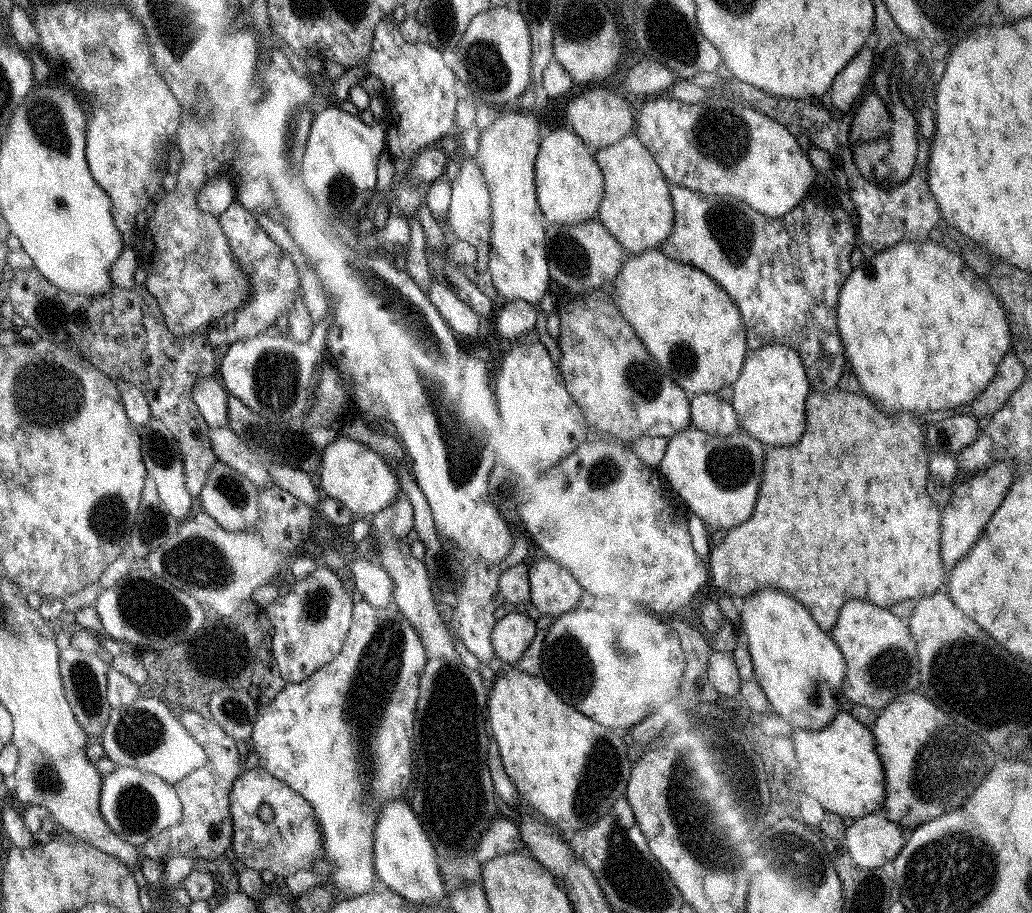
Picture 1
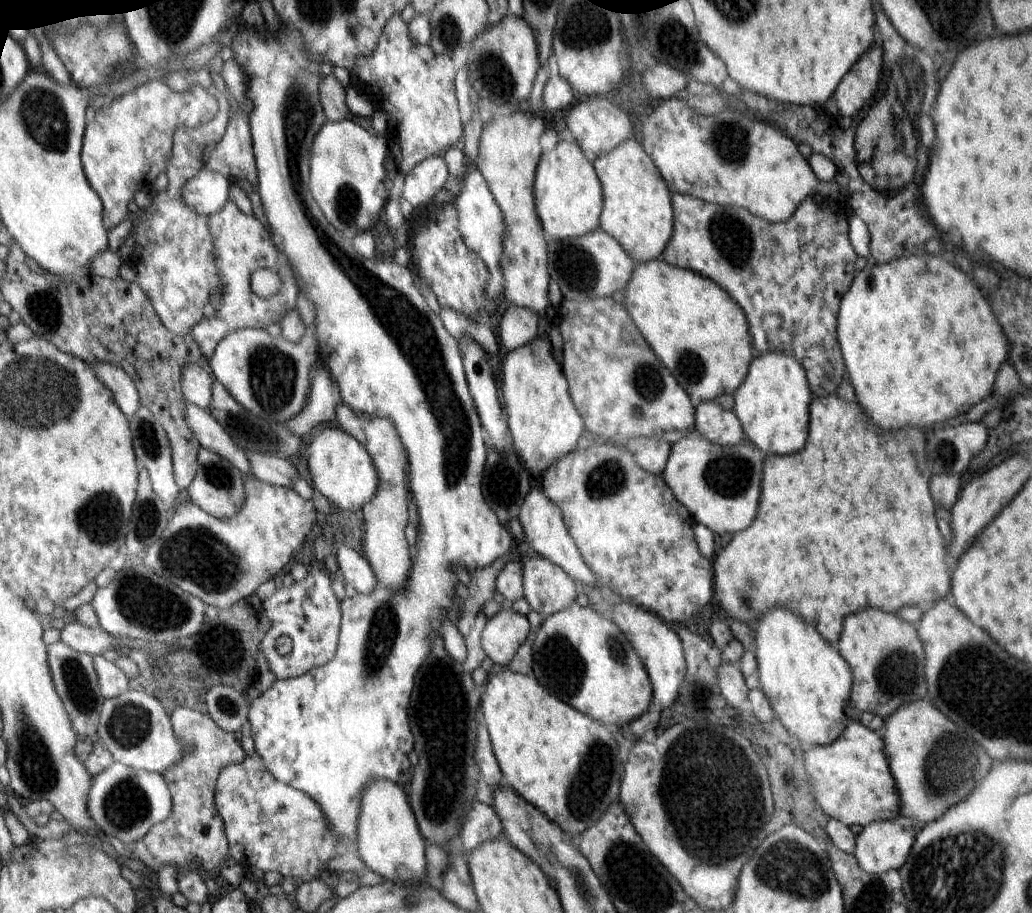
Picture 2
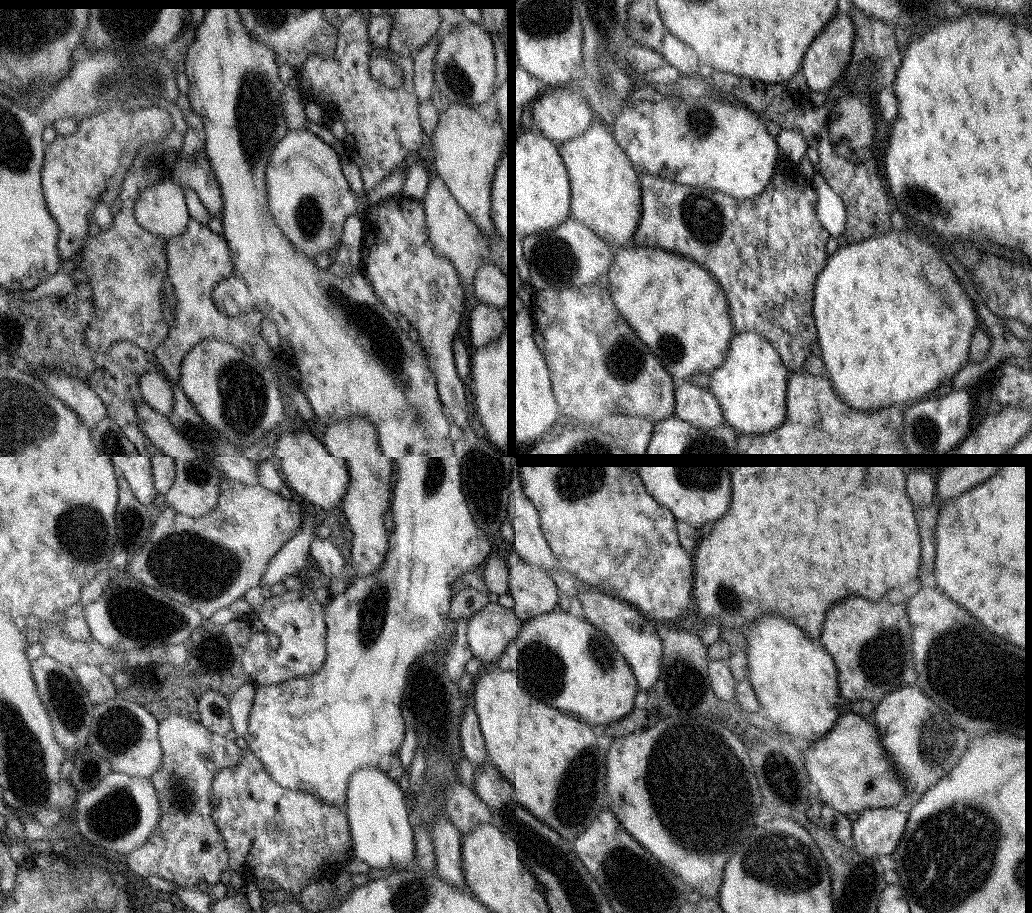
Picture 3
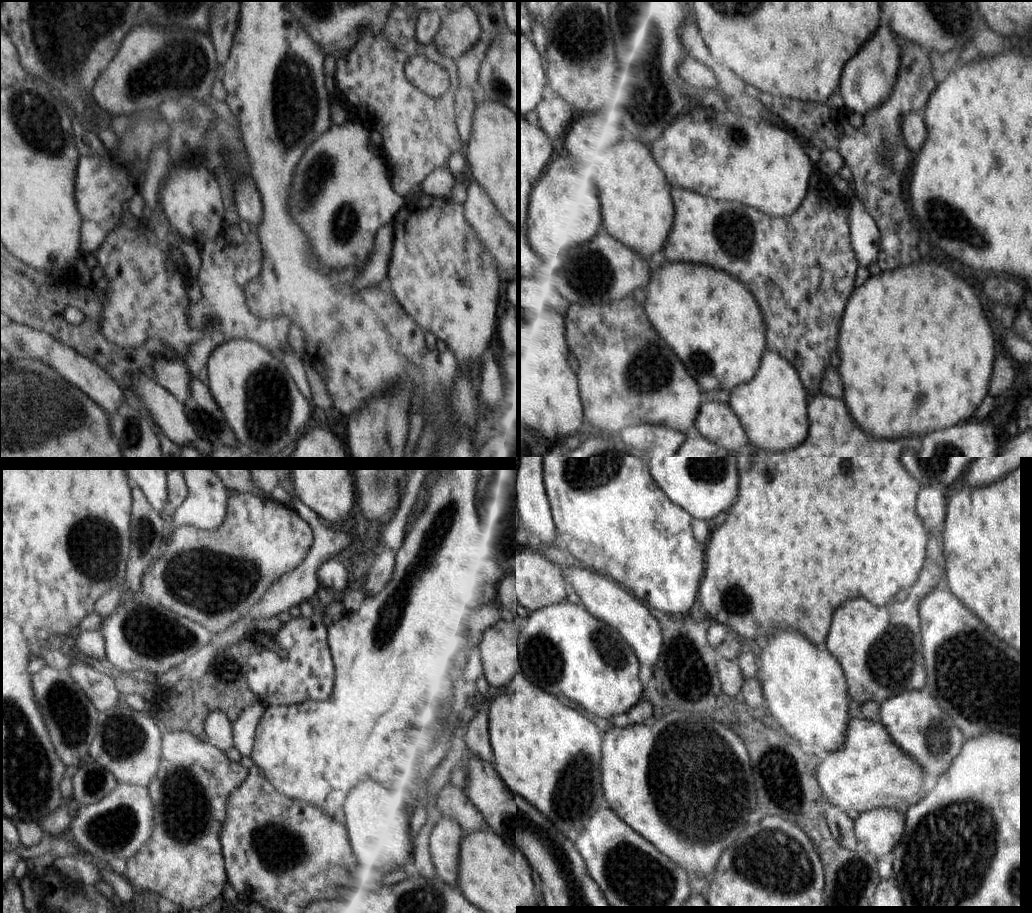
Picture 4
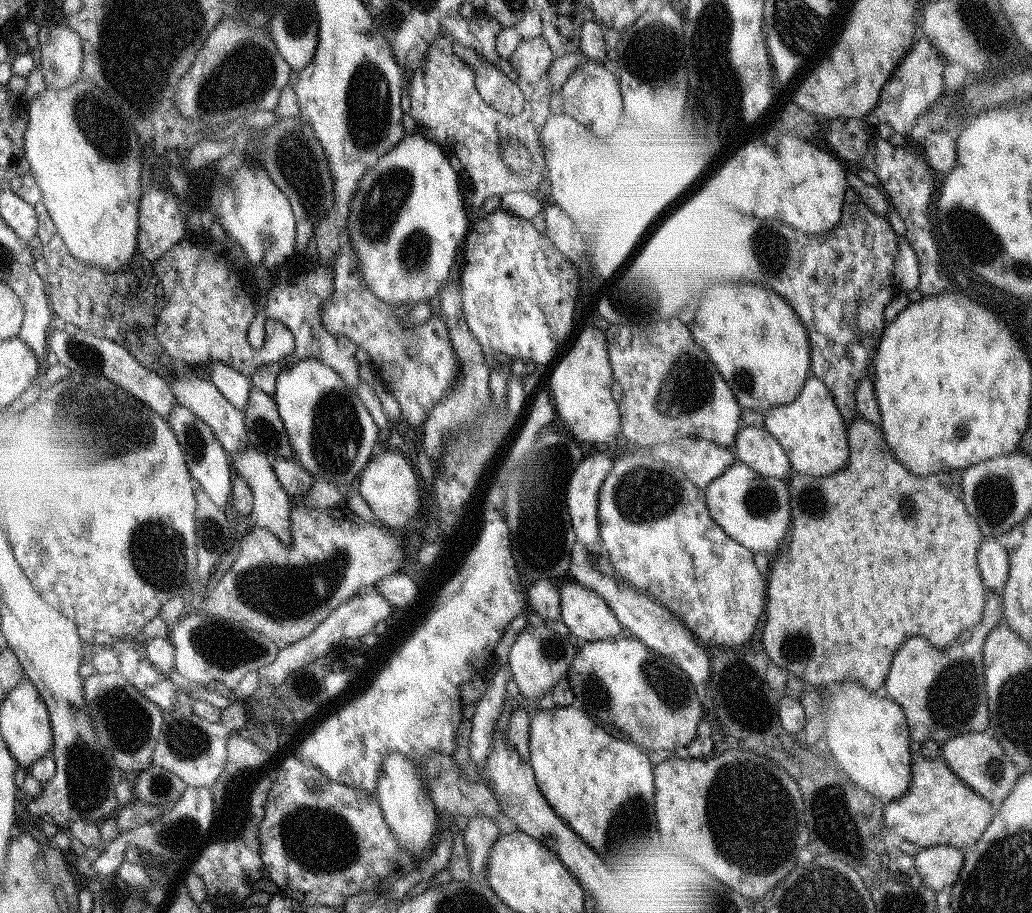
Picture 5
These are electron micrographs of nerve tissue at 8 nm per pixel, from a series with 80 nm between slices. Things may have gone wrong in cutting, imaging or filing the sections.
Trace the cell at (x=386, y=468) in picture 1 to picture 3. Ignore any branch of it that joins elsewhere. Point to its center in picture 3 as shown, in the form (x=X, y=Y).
(x=314, y=467)

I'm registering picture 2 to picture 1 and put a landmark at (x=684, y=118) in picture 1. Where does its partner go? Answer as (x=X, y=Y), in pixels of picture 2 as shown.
(x=689, y=124)

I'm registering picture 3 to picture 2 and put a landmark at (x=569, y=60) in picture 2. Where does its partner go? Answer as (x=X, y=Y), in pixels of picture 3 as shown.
(x=535, y=47)

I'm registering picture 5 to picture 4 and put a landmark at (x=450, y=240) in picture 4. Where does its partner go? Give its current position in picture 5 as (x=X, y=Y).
(x=525, y=262)

